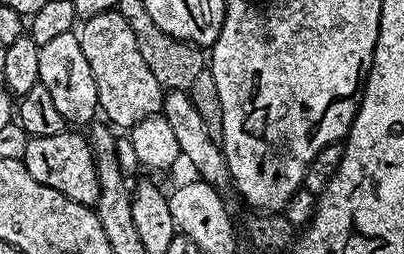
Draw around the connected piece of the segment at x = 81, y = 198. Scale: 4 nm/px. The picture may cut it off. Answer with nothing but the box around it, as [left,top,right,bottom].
[21,129,100,208]

